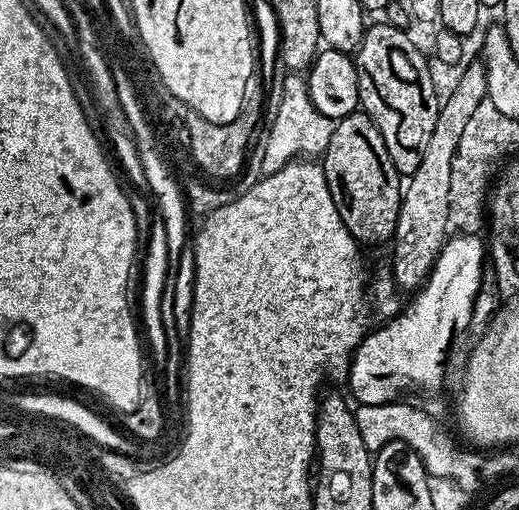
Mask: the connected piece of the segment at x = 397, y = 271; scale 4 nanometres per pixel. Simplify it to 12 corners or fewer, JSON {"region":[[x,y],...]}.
{"region":[[482,59],[458,73],[405,180],[389,275],[422,288],[449,239],[449,178],[487,99]]}

